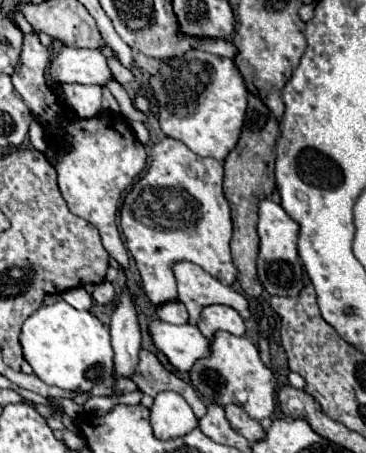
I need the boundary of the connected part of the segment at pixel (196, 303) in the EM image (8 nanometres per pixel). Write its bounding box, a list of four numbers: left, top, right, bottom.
[175,261,251,325]

